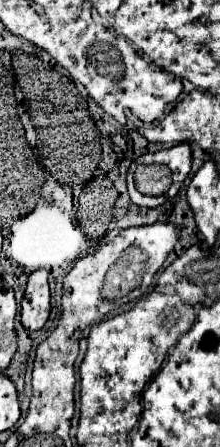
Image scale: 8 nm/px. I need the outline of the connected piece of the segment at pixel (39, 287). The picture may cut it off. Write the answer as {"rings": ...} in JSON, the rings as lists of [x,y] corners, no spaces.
{"rings":[[[37,270],[29,276],[25,296],[21,300],[21,322],[27,330],[41,330],[49,318],[49,282],[47,270]]]}

